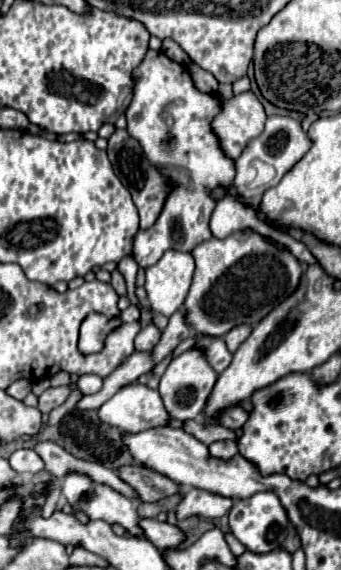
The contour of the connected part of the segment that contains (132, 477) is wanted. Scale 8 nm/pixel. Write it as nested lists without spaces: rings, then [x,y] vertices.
[[[142,466],[120,468],[120,478],[134,488],[134,492],[138,494],[138,500],[142,500],[142,502],[158,502],[158,500],[182,490],[170,478],[158,474],[150,468],[142,468]]]

